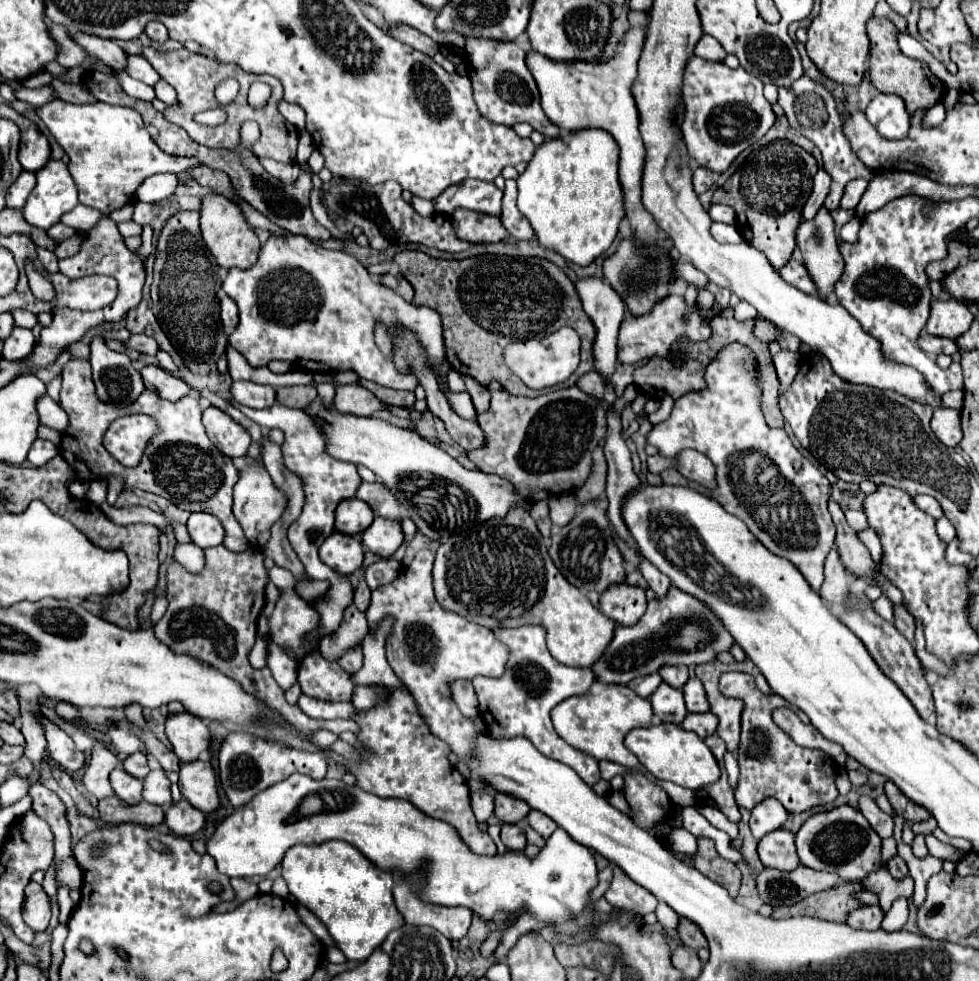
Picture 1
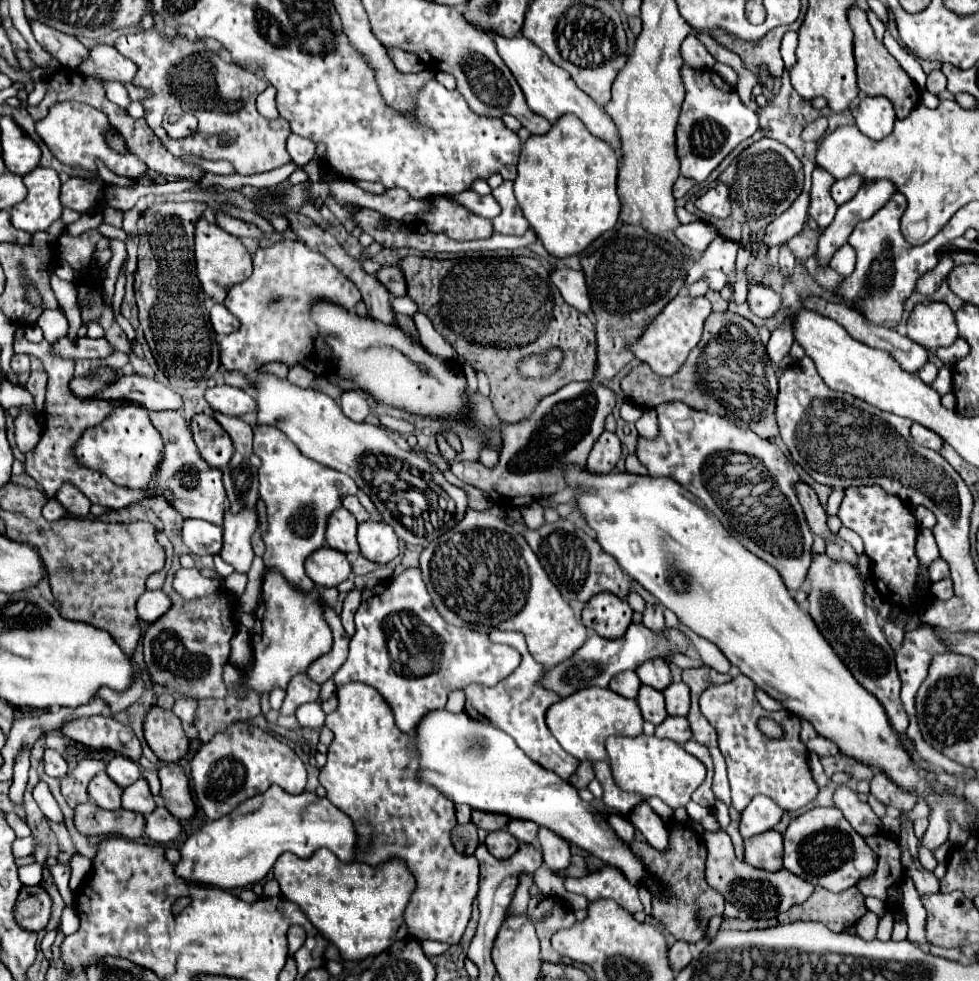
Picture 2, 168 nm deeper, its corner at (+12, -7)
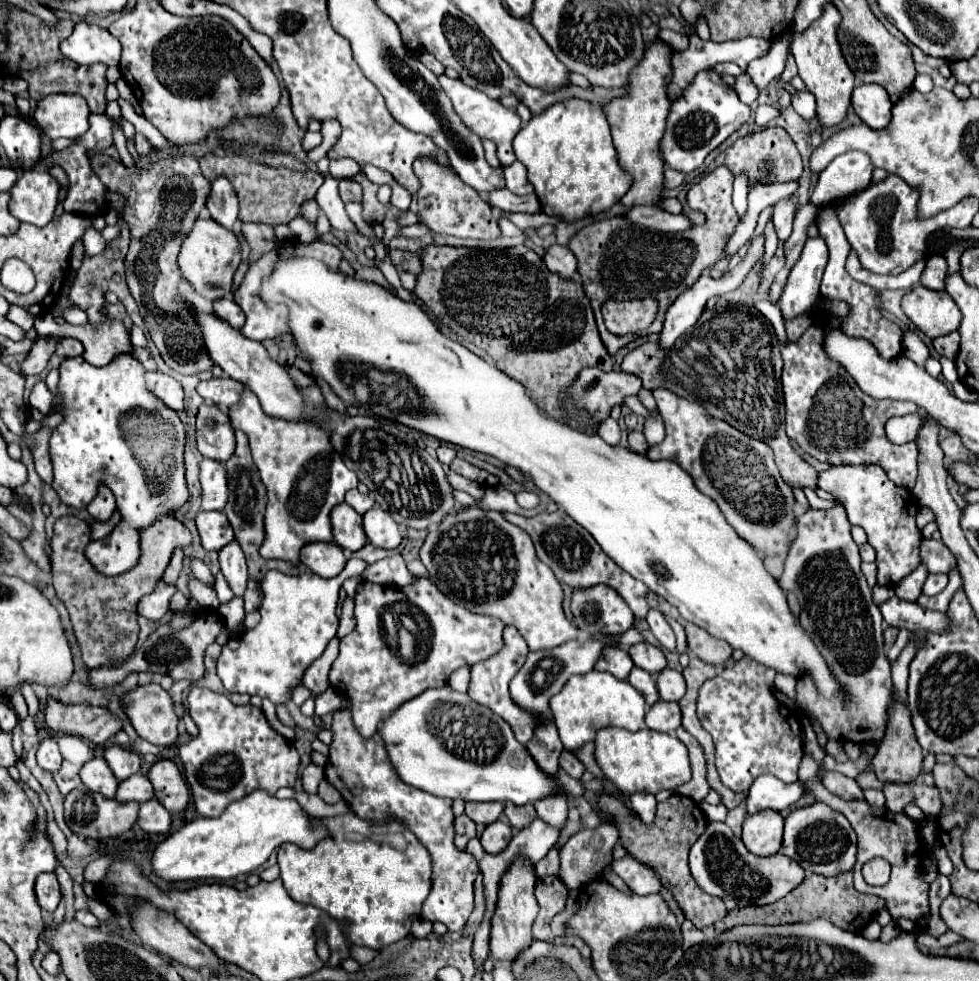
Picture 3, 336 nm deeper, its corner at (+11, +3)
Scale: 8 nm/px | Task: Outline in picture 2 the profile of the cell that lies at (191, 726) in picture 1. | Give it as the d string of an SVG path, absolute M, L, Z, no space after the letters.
M158 705L150 707L144 715L144 739L160 761L174 763L188 751L188 737L182 729L180 719Z

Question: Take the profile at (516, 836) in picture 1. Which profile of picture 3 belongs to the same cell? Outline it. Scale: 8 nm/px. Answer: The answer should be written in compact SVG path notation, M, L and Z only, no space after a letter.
M495 821L491 825L487 825L487 829L481 835L481 845L487 853L501 853L509 841L513 837L511 825L503 823L503 821Z

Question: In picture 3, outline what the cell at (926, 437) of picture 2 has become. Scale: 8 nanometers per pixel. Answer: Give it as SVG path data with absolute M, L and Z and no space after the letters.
M911 413L911 415L903 415L903 417L891 417L891 421L887 421L885 431L887 437L893 443L909 443L915 441L919 437L919 429L923 427L925 415L921 413Z

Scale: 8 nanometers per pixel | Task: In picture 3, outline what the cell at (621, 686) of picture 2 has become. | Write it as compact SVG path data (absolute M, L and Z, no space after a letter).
M619 647L605 649L601 661L597 663L597 667L601 667L601 665L605 665L605 669L607 669L611 675L615 675L619 681L625 681L625 679L629 677L631 669L635 667L633 661L631 661L631 657L629 657L629 653L623 651L623 649L619 649Z

